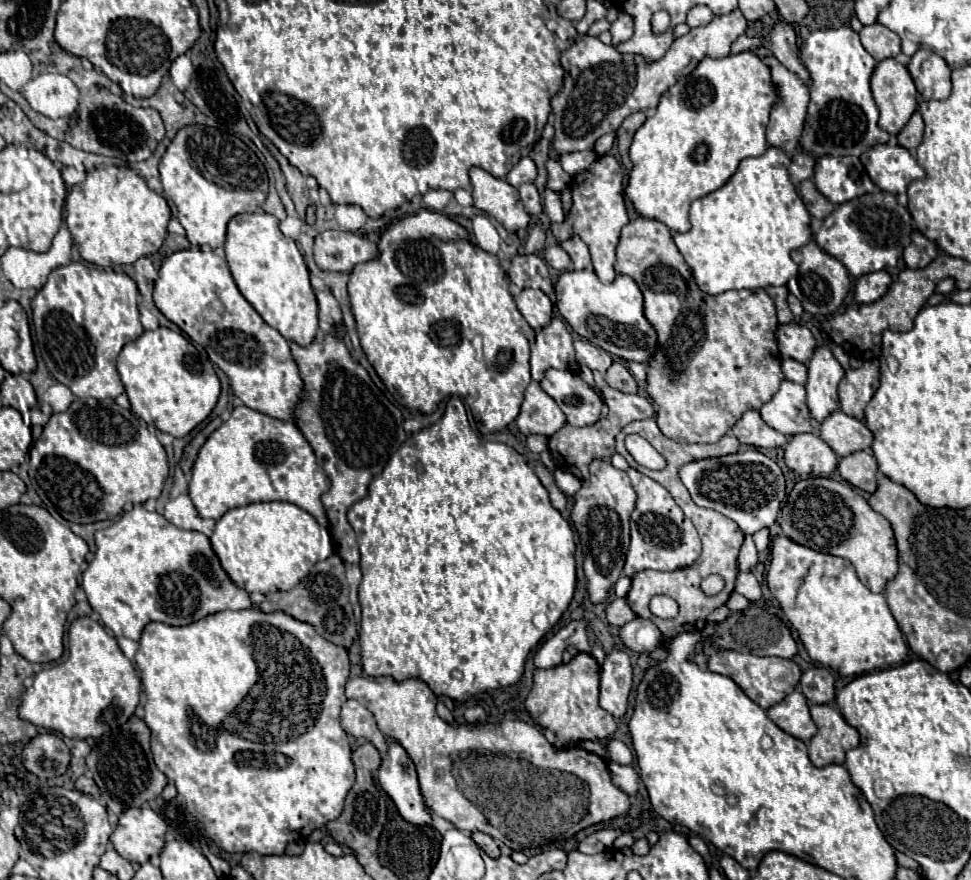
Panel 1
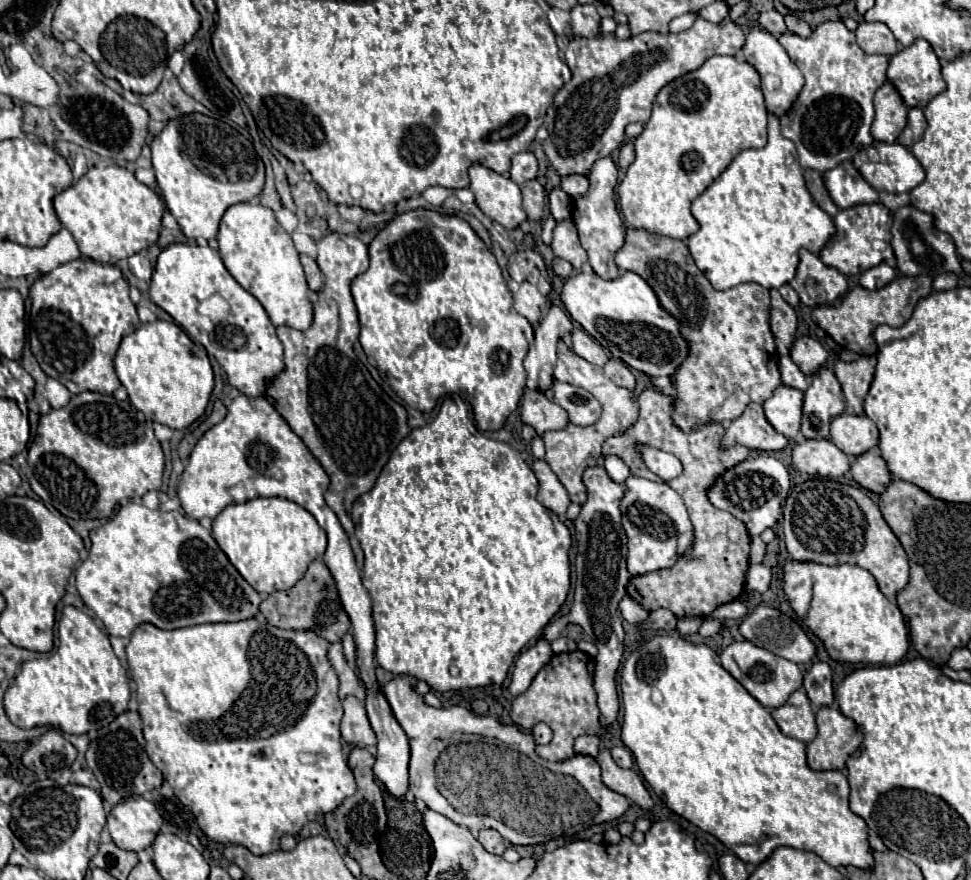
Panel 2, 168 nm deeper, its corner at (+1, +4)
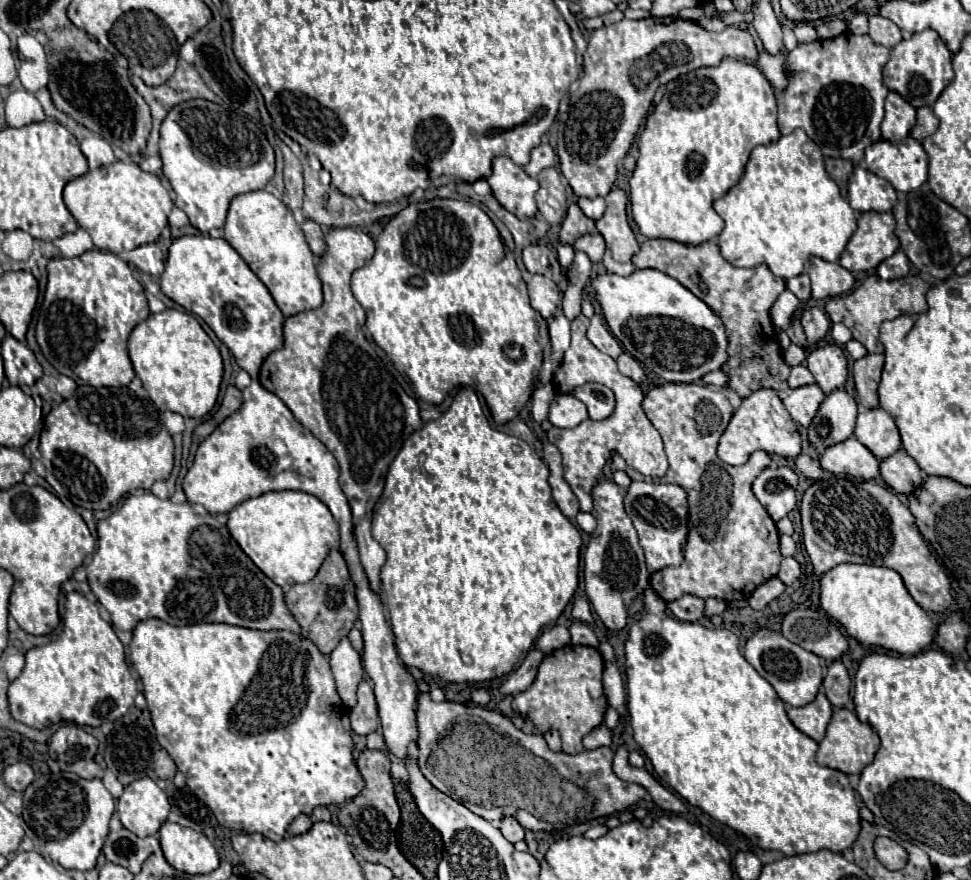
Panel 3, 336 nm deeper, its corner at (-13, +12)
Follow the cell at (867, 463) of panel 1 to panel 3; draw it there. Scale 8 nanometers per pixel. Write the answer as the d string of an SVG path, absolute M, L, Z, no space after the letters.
M903 449L881 459L879 473L893 491L905 493L905 495L911 493L915 487L919 487L923 481L919 465Z

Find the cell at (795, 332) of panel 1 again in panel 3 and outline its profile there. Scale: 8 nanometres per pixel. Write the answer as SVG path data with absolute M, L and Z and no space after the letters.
M835 343L811 349L805 365L825 393L843 387L847 381L847 359L843 349Z

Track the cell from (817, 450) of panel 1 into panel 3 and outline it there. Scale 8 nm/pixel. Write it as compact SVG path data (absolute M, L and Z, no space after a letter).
M855 437L827 447L819 455L819 463L825 471L835 475L851 475L855 479L873 479L879 473L879 459Z

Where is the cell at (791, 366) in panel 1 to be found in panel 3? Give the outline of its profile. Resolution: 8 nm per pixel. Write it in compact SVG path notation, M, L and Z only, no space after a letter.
M797 365L797 367L791 367L791 375L789 375L787 383L789 383L791 389L795 389L795 387L801 387L801 385L815 383L815 377L811 375L811 371L805 365Z

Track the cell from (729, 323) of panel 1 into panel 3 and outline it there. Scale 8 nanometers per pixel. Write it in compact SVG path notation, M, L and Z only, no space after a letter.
M645 239L639 253L633 257L637 269L659 269L669 277L677 279L683 287L695 293L709 309L721 317L727 329L727 361L721 371L729 375L727 387L733 389L741 399L749 397L757 389L771 387L775 391L787 391L789 365L783 359L781 345L777 341L775 325L771 321L771 307L779 293L785 289L785 281L775 277L769 267L759 265L753 269L739 269L729 265L717 247L717 241L703 241L699 245L683 245L671 239Z

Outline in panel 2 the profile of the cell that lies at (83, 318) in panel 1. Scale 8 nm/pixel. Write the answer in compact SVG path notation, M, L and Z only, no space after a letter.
M75 259L39 277L29 295L33 303L29 343L45 375L63 383L73 395L83 391L115 393L121 387L113 369L115 351L121 339L141 325L121 271L91 259Z

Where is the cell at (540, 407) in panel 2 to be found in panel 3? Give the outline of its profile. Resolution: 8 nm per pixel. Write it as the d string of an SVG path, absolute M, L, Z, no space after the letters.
M559 393L553 401L551 401L551 407L549 407L549 421L555 425L555 427L577 427L581 421L585 421L589 415L587 415L587 407L575 399L573 395L569 393Z

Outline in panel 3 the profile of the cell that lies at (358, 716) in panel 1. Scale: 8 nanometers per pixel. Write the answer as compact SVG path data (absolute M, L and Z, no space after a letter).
M363 681L357 689L357 705L351 709L351 729L357 735L369 735L379 729L379 717L377 717L377 703L373 689L367 681Z

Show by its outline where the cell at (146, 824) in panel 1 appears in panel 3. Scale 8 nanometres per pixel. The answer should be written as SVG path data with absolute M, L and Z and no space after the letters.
M149 777L137 779L125 787L117 799L117 811L125 829L137 837L155 835L165 823L171 805L163 789Z

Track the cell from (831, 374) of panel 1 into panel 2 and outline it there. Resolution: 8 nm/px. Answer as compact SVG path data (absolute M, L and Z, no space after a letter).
M827 367L819 369L811 387L805 391L801 433L805 439L827 439L829 423L845 411L845 399L839 381Z

